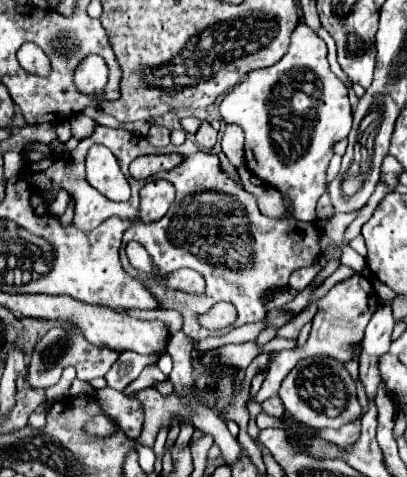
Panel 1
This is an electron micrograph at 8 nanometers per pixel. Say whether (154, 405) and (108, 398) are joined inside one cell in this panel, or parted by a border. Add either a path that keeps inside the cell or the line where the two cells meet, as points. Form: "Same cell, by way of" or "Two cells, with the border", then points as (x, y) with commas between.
Two cells, with the border (134, 396), (143, 404), (144, 407), (144, 425), (142, 428), (141, 436), (139, 437), (137, 443)

